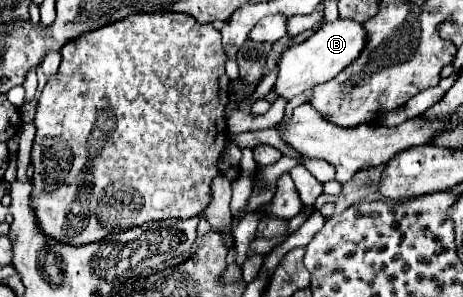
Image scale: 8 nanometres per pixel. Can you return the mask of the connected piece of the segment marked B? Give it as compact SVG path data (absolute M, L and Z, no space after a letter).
M341 17L331 23L325 23L313 37L309 37L297 47L283 51L279 61L279 77L275 83L277 93L285 99L293 99L301 91L313 89L315 85L333 79L335 75L339 75L339 71L347 69L359 57L359 51L363 51L365 45L367 45L367 31L363 23Z

